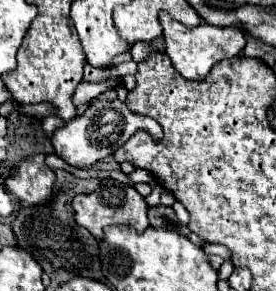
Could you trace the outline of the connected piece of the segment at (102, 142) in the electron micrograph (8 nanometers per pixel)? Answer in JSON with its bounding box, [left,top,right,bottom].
[54,100,162,168]

